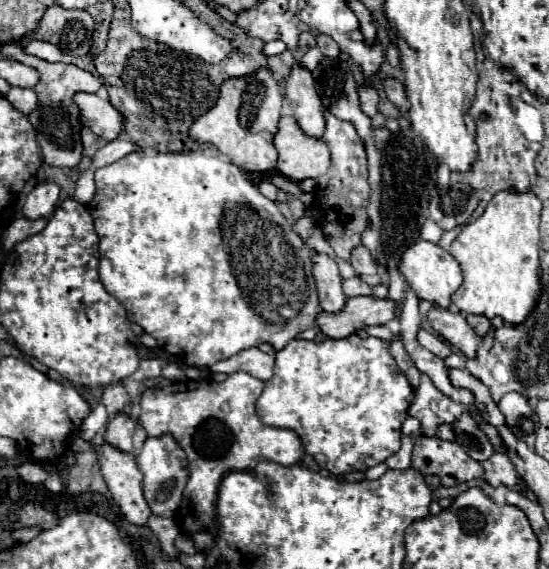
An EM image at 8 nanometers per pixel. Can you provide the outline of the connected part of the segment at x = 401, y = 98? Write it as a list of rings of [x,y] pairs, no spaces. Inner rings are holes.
[[[393,78],[385,80],[385,94],[387,98],[399,108],[401,114],[405,114],[409,110],[409,100],[407,100],[407,94],[405,94],[405,86]]]

